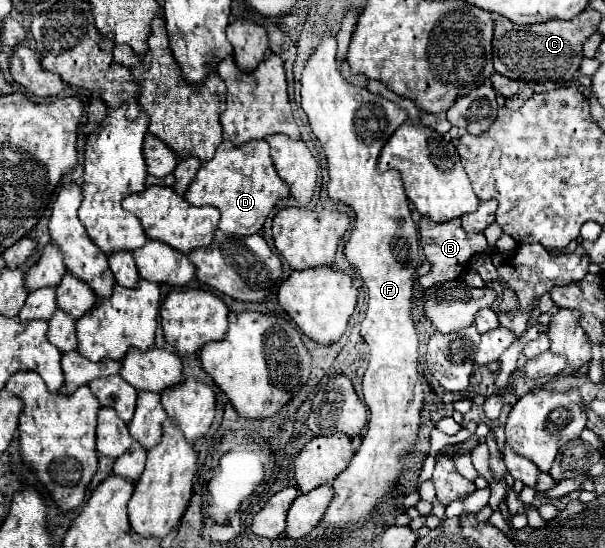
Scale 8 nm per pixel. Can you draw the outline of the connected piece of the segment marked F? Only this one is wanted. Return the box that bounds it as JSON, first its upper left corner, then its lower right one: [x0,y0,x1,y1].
[301,32,423,528]

